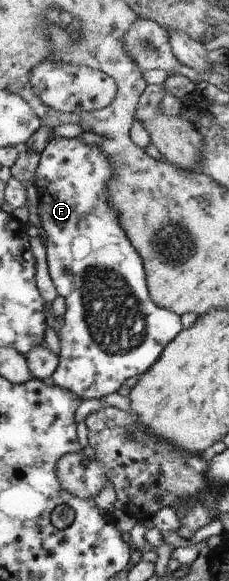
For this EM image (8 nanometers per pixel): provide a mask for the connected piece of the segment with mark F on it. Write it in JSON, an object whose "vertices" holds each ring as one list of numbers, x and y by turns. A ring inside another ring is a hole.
{"vertices":[[53,137,40,154,40,161,36,169,34,182,38,194,38,214,40,222,44,230,44,245,46,259,48,262,48,271,56,286,58,296,63,296,66,300,66,312,63,317,63,327,61,328,60,353,58,354,58,367,52,374,50,381,61,388,70,390,75,396,82,400,90,398,101,398,105,395,117,393,119,387,132,376,145,374,147,370,162,356,162,352,179,334,182,332,181,317,169,309,164,309,154,302,149,291,149,283,145,280,145,264,143,264,142,256,137,249,130,243,129,237,126,235,125,229,121,225,119,213,110,205,110,180,114,179,114,164,110,157,106,155,97,145,87,145,79,137]]}

